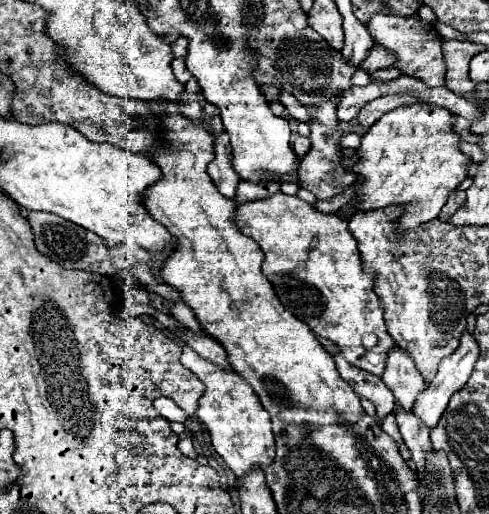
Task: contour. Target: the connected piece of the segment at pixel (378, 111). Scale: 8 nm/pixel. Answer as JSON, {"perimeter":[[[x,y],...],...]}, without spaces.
{"perimeter":[[[388,94],[388,96],[380,96],[380,98],[372,100],[370,104],[366,104],[360,110],[358,122],[366,124],[366,126],[372,126],[382,114],[386,114],[386,110],[390,110],[394,106],[406,106],[406,104],[412,104],[412,102],[418,102],[418,98],[412,96],[412,94]]]}

